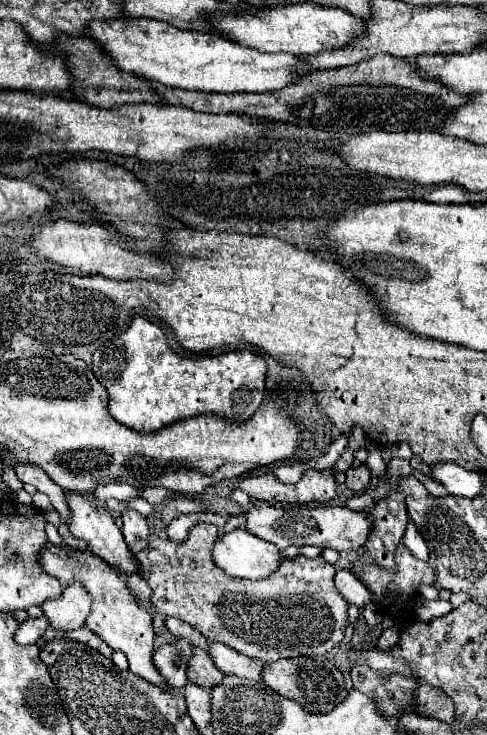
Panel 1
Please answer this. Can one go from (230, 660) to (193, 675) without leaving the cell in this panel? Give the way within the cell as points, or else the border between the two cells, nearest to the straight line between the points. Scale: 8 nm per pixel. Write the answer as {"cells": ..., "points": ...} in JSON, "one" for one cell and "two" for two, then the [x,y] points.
{"cells":"two","points":[[206,650],[214,665],[225,676]]}

